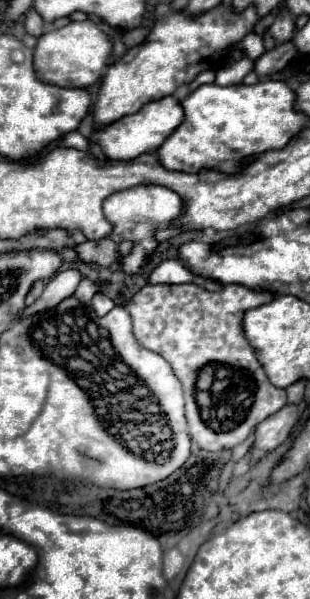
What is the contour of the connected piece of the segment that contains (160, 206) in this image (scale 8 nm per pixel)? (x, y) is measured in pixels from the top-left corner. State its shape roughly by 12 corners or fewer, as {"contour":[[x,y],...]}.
{"contour":[[135,185],[109,195],[107,237],[133,243],[123,273],[141,275],[157,229],[183,213],[179,193]]}

